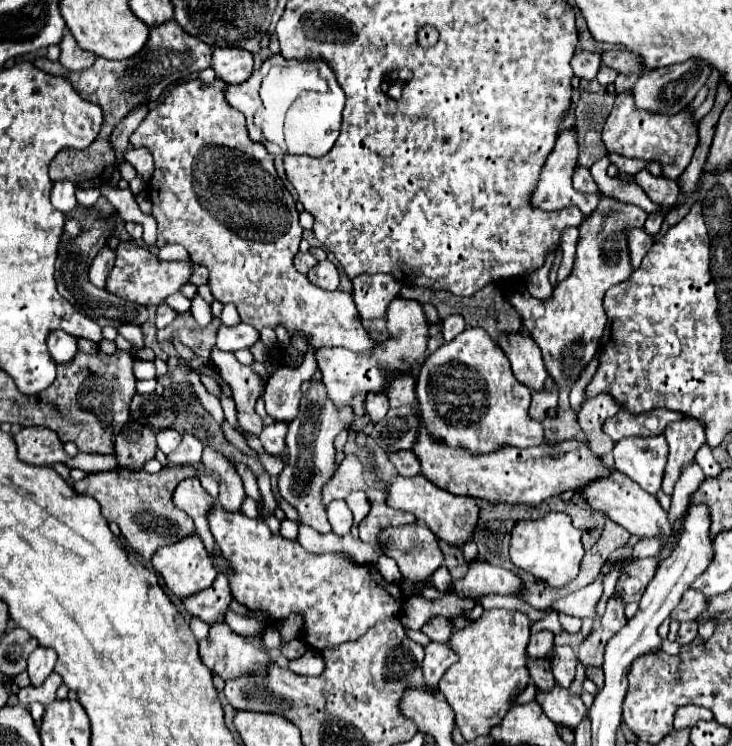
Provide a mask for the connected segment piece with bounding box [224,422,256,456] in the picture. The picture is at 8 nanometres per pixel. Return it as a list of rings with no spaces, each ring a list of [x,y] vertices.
[[[224,422],[224,434],[226,434],[226,438],[230,440],[230,444],[234,444],[238,450],[242,450],[244,454],[250,454],[250,456],[256,456],[248,446],[246,446],[246,440],[242,438],[242,434],[238,434],[234,428],[230,428],[230,424],[228,422]]]

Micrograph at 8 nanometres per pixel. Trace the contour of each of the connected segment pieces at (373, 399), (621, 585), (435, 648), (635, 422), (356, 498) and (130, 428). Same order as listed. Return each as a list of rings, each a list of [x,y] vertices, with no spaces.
[[[372,392],[366,396],[364,406],[366,406],[366,412],[368,412],[372,424],[378,424],[378,420],[382,420],[390,408],[386,394],[372,394]]]
[[[644,558],[644,560],[632,562],[624,570],[624,576],[618,580],[618,588],[616,588],[618,594],[628,602],[632,602],[632,600],[638,602],[656,570],[658,570],[656,558]]]
[[[430,642],[424,650],[426,650],[426,658],[424,658],[424,662],[422,662],[424,678],[426,678],[426,684],[428,684],[430,688],[436,688],[436,686],[438,686],[438,680],[442,678],[442,674],[444,674],[454,662],[458,662],[458,656],[456,656],[456,652],[454,652],[448,644]]]
[[[618,412],[616,416],[608,418],[606,424],[604,424],[604,432],[614,440],[622,440],[622,438],[628,438],[628,436],[646,436],[646,428],[644,428],[644,418],[648,414],[628,414],[628,412]]]
[[[352,492],[346,496],[346,504],[354,514],[354,524],[352,524],[352,534],[358,536],[358,524],[362,522],[362,516],[370,512],[370,500],[366,500],[366,492]]]
[[[128,422],[116,436],[116,460],[120,468],[142,470],[156,456],[156,434],[138,422]]]

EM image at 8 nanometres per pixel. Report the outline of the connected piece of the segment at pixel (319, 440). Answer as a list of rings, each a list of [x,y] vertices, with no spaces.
[[[312,382],[308,394],[302,396],[298,418],[288,424],[288,438],[286,438],[288,464],[278,476],[278,492],[292,508],[296,508],[300,524],[312,526],[320,534],[328,534],[332,530],[322,504],[322,488],[326,486],[326,480],[330,480],[330,476],[338,470],[334,438],[340,434],[344,422],[350,418],[352,418],[350,408],[338,410],[326,398],[322,382]]]

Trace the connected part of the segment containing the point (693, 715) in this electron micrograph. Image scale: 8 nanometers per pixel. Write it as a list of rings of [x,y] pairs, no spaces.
[[[682,706],[678,708],[674,716],[674,728],[684,730],[684,728],[694,728],[700,720],[712,720],[712,712],[702,706]]]

